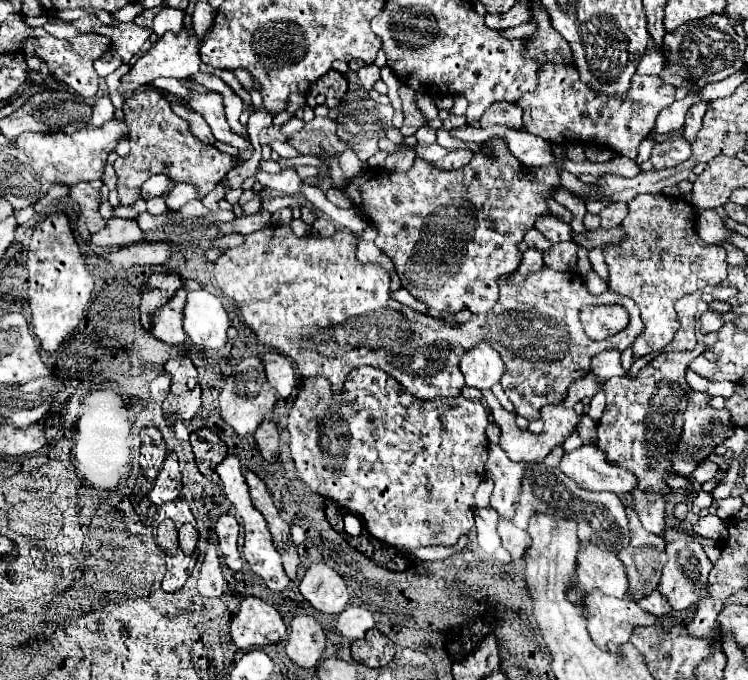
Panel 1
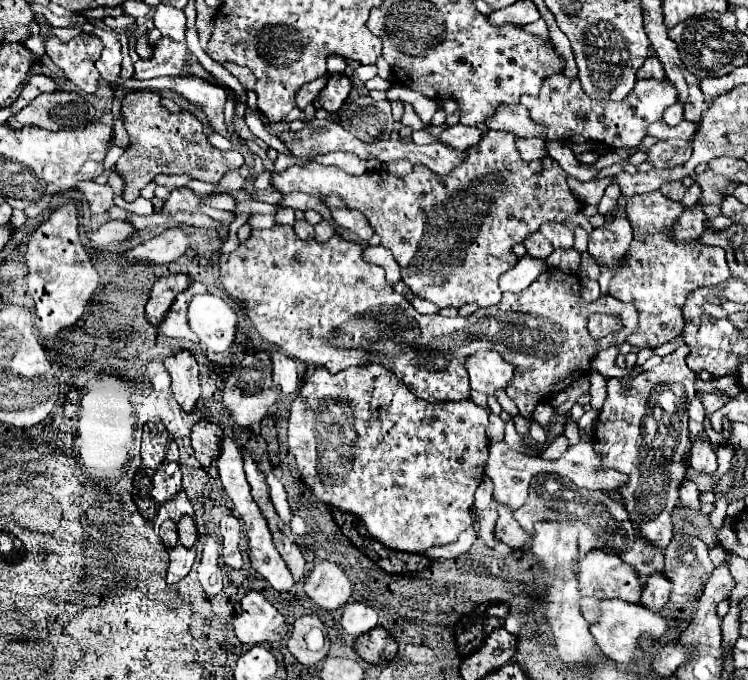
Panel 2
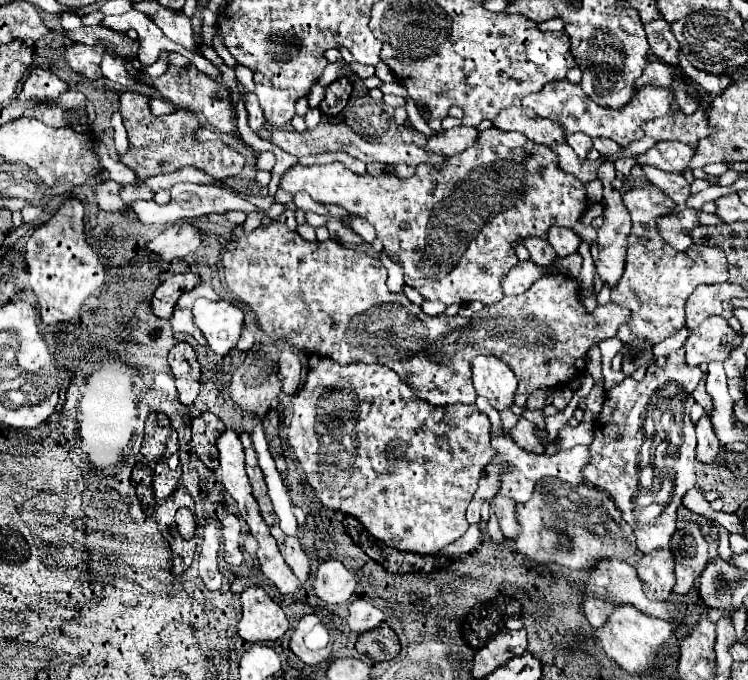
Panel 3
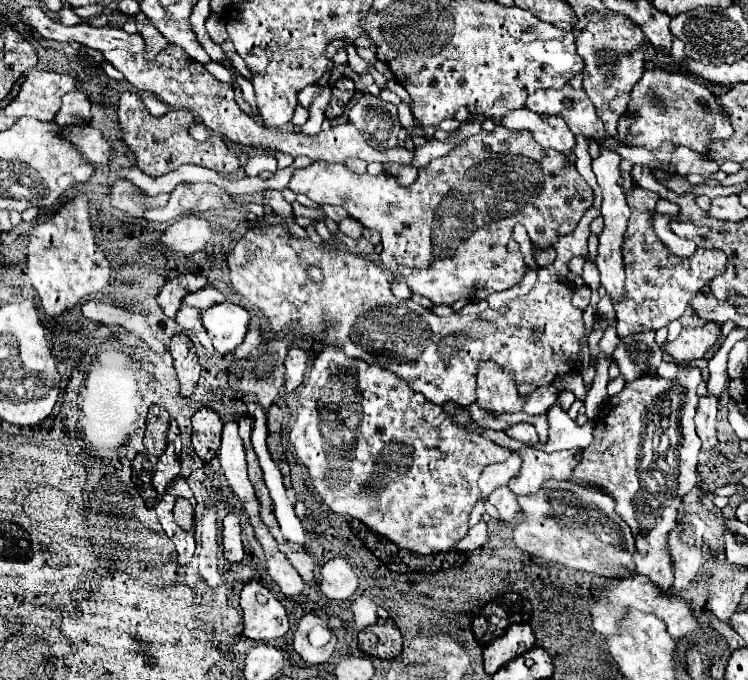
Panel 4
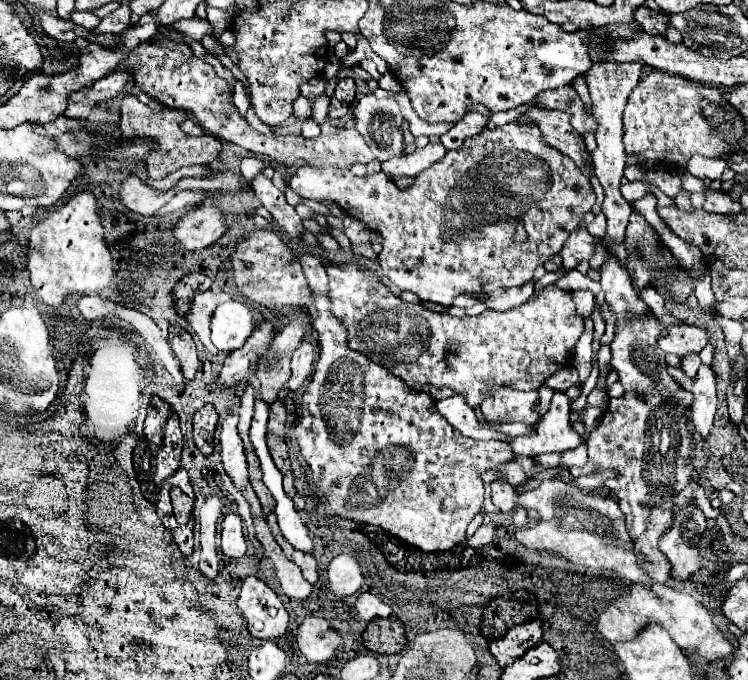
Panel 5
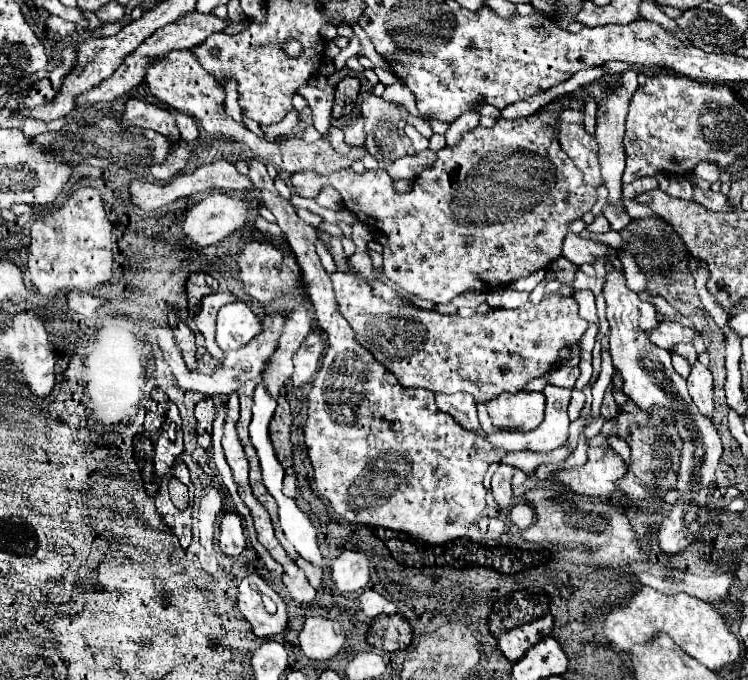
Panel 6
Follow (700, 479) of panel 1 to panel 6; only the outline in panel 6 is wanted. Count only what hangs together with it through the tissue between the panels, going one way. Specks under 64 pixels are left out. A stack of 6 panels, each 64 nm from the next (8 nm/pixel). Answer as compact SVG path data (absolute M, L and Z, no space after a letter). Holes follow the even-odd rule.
M694 364L690 370L690 376L686 380L688 392L702 412L702 416L712 416L714 412L714 390L712 390L712 374L706 366Z

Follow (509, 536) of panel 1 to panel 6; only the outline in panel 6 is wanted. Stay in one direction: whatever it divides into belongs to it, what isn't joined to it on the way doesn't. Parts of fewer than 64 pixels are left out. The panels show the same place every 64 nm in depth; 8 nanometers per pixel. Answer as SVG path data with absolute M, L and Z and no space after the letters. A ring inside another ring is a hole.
M500 464L492 476L492 496L500 508L512 506L512 486L510 486L512 474L514 474L512 466Z

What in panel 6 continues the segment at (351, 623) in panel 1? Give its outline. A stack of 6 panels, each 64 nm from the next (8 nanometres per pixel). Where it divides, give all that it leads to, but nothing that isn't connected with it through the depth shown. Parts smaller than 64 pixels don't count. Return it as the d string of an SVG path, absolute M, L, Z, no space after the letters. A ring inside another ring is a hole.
M364 590L360 594L360 610L368 616L368 618L374 618L374 616L380 616L380 614L396 614L398 608L394 602L386 600L384 596L380 596L378 592L374 590Z

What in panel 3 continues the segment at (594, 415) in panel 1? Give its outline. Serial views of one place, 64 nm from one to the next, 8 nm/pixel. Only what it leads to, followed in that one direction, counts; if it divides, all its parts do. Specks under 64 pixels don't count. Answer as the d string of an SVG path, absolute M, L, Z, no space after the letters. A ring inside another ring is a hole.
M594 346L592 352L588 352L588 368L586 372L594 378L594 384L598 384L602 380L602 356L600 350Z

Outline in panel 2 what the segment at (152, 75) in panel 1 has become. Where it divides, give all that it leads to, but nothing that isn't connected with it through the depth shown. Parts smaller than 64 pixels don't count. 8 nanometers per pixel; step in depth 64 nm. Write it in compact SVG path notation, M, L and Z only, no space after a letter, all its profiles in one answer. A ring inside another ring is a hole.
M162 36L154 44L150 60L138 60L134 64L132 78L150 80L158 76L198 76L203 80L213 77L200 66L198 58L188 50L186 42L172 40L170 36Z

